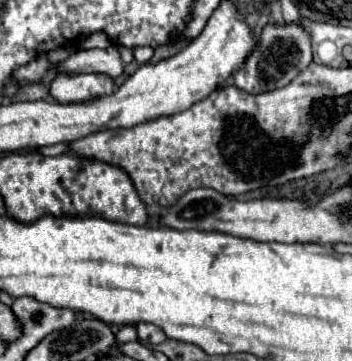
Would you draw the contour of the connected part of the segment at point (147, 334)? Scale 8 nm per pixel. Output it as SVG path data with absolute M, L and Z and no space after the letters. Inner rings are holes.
M139 323L137 331L139 331L139 341L143 341L143 343L155 345L155 343L163 343L167 339L167 335L157 325L151 325L151 323Z

